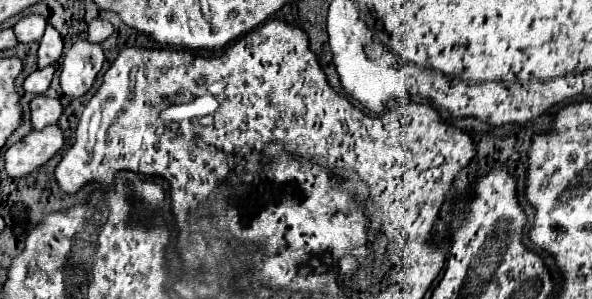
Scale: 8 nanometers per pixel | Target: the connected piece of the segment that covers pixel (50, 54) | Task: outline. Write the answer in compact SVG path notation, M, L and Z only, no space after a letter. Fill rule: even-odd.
M48 24L38 48L38 68L54 64L62 54L62 36Z

